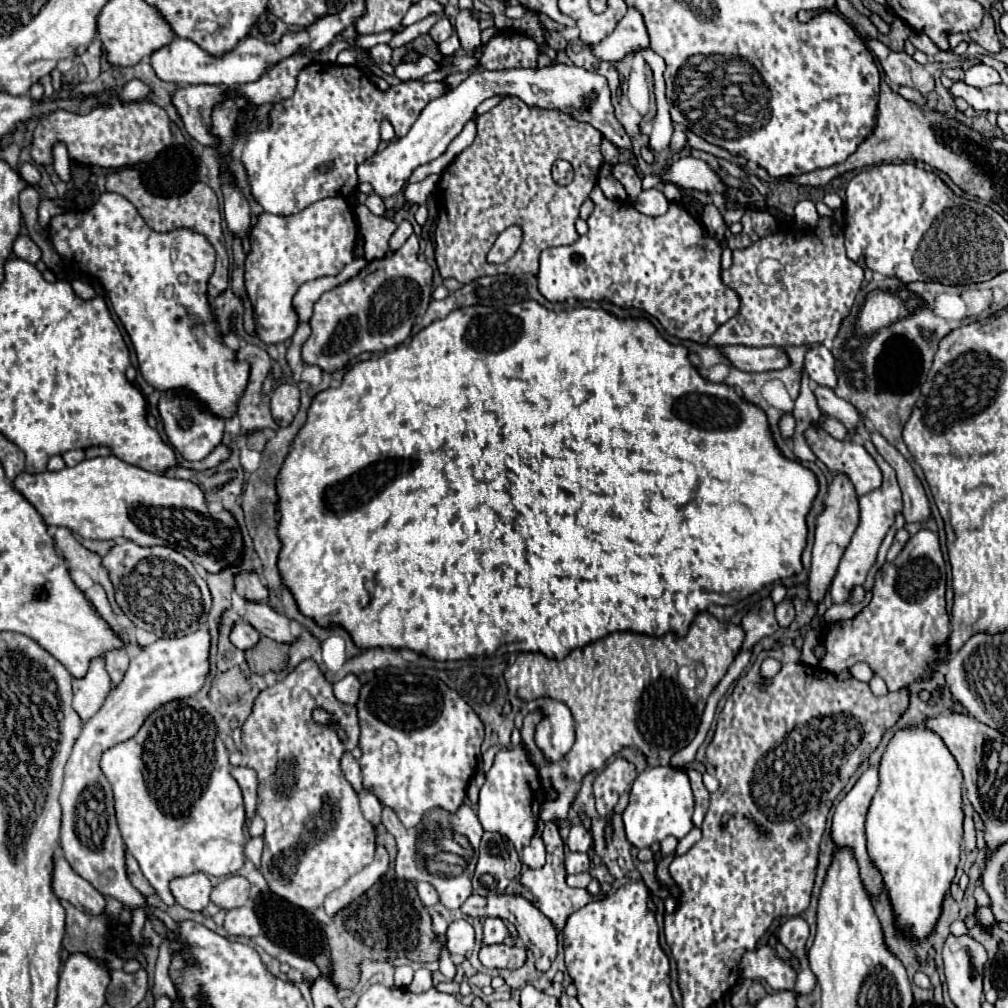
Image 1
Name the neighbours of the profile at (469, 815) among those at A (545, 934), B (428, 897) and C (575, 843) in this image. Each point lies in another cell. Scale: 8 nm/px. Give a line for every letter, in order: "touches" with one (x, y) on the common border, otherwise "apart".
A: touches (465, 900)
B: touches (432, 886)
C: apart

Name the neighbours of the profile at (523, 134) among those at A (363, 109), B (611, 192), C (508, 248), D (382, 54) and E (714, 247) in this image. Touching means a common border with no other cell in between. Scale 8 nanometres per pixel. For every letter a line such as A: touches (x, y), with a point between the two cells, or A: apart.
A: apart
B: touches (598, 173)
C: touches (496, 239)
D: apart
E: touches (553, 246)

